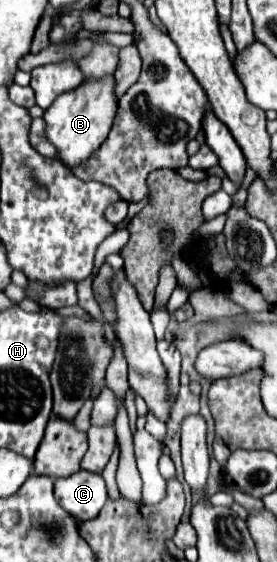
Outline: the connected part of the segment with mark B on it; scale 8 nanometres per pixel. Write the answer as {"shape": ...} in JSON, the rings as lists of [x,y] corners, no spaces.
{"shape":[[[114,76],[86,78],[76,90],[60,94],[54,100],[52,108],[44,112],[48,140],[58,148],[60,160],[64,164],[68,166],[82,164],[106,140],[118,110],[118,98],[114,94],[114,86],[116,86]]]}

